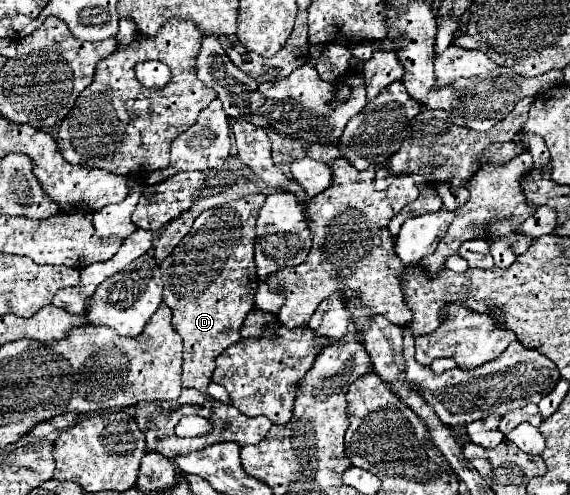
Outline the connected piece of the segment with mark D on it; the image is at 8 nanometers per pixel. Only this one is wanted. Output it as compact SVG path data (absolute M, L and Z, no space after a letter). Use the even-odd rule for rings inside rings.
M248 195L238 201L208 209L200 213L190 229L190 233L180 241L178 247L160 263L162 283L164 283L164 305L172 311L172 325L182 335L184 341L184 363L182 363L182 387L198 389L208 397L206 387L212 381L214 361L230 345L240 341L240 327L248 311L254 305L254 293L258 289L258 275L254 265L254 241L256 241L256 217L264 205L266 195Z

